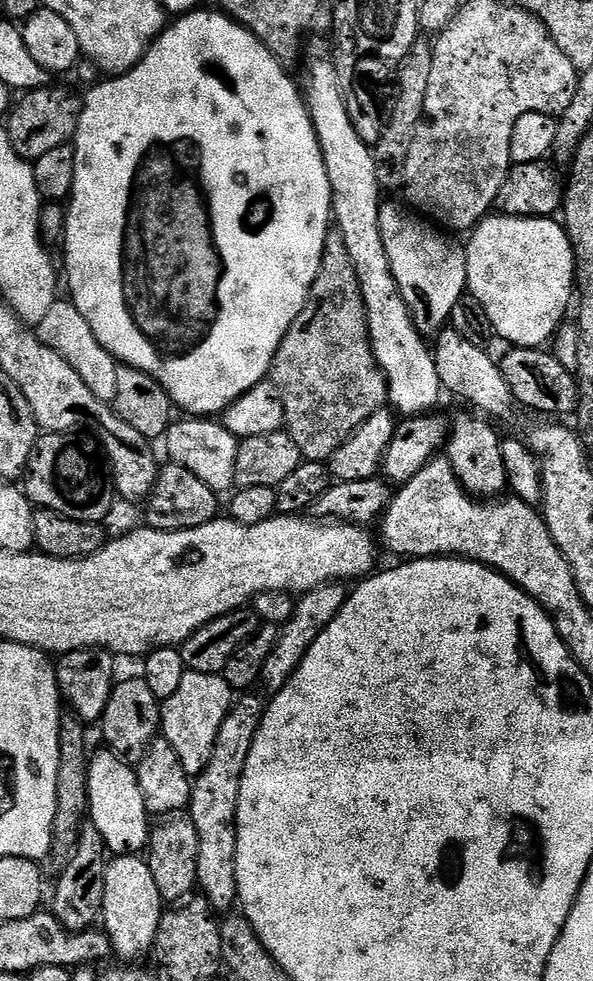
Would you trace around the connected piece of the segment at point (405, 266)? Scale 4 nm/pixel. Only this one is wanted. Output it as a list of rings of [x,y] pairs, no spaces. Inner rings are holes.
[[[381,203],[378,226],[382,230],[382,246],[386,246],[386,258],[390,258],[392,273],[410,310],[412,323],[425,338],[432,338],[438,332],[436,320],[451,321],[454,306],[465,295],[468,258],[465,249],[451,244],[439,227],[433,226],[415,211],[404,208]]]

